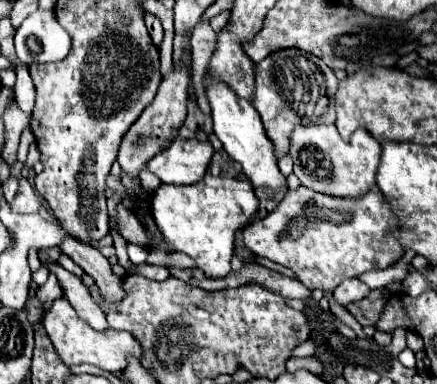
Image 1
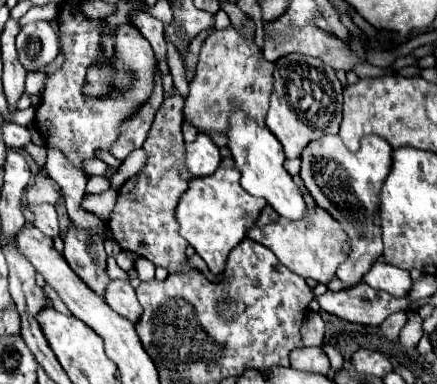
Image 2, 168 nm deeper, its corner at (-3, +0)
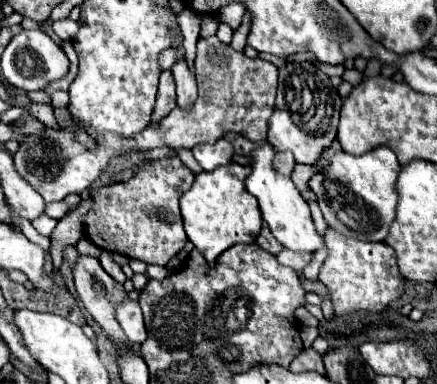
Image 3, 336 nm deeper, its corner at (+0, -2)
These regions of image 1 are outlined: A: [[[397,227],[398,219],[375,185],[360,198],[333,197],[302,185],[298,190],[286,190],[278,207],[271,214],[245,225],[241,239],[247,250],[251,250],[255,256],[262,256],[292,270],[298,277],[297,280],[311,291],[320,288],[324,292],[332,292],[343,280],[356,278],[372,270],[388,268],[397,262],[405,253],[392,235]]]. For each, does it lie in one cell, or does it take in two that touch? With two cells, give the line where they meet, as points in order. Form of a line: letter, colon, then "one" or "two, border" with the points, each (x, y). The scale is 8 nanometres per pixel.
A: one

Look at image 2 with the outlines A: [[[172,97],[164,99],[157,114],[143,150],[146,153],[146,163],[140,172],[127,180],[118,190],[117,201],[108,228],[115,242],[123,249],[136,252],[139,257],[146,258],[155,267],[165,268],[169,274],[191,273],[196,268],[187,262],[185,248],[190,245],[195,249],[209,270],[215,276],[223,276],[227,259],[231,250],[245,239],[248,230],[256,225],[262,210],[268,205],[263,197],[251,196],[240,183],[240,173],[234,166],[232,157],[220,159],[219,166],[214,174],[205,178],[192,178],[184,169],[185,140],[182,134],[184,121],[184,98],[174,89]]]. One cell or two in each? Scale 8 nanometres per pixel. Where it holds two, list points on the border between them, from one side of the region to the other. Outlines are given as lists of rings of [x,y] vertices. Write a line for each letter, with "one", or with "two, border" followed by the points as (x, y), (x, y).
A: two, border (192, 178), (178, 198), (173, 213), (178, 233), (188, 244)

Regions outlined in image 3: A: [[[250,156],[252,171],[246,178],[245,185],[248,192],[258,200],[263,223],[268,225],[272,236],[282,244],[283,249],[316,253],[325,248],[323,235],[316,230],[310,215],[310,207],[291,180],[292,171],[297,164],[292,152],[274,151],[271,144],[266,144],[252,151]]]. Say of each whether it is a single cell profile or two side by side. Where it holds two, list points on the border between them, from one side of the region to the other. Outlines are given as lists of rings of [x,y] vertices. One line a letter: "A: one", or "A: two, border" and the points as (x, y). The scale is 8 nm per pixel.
A: two, border (275, 151), (272, 159), (273, 169), (280, 174), (290, 177)

